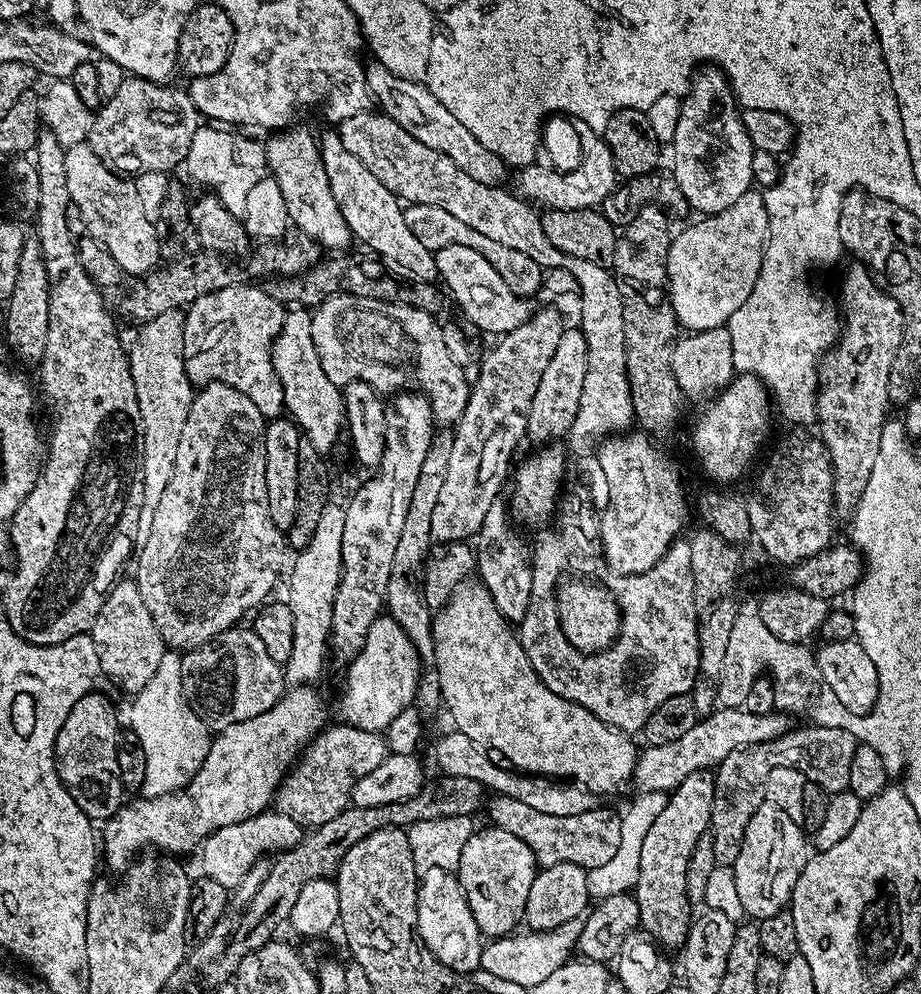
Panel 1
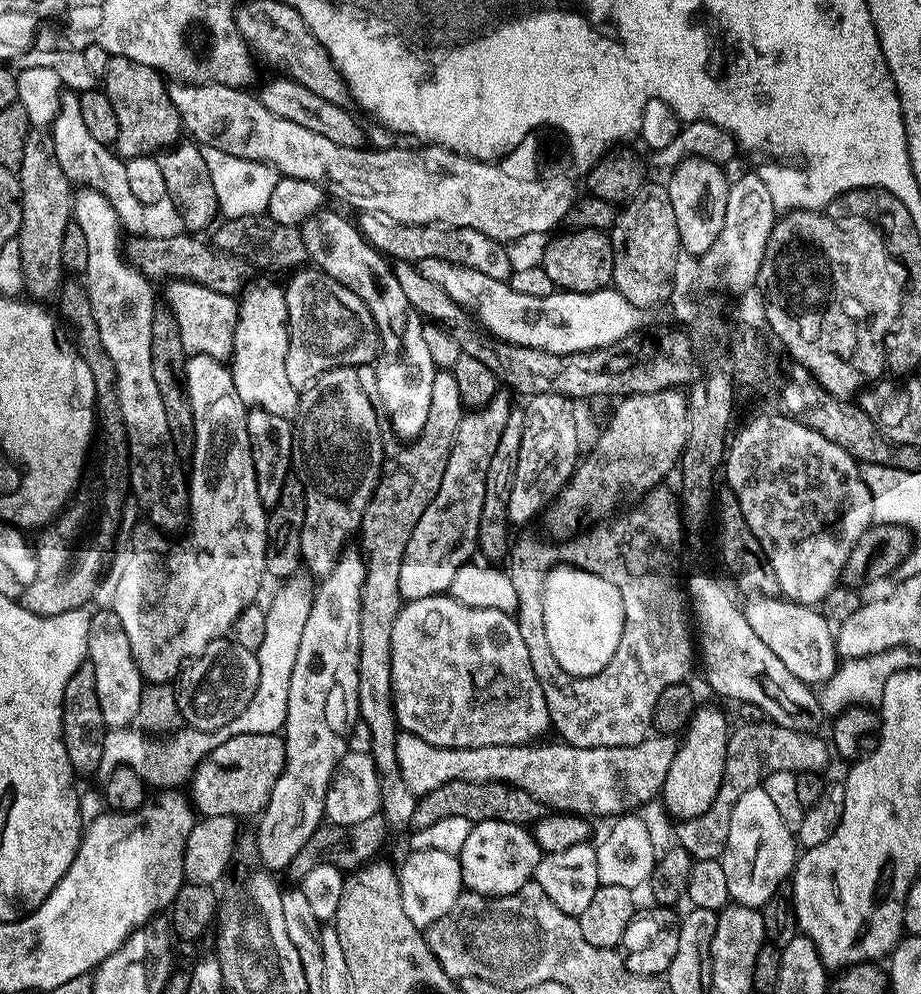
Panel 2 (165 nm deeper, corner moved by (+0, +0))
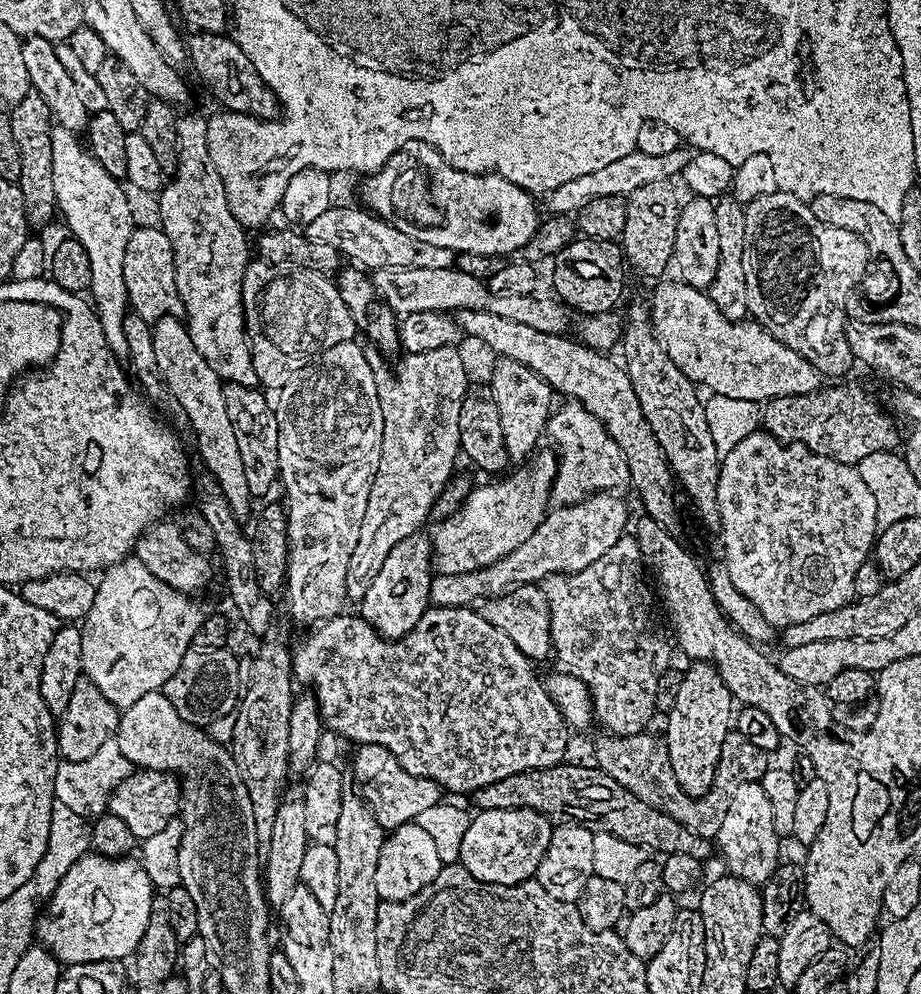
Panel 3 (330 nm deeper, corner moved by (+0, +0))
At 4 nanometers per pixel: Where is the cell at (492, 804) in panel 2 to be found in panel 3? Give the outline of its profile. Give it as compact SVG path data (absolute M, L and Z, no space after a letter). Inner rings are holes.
M561 762L549 768L531 768L510 774L510 778L498 778L498 782L490 782L490 786L471 793L470 800L477 804L475 807L481 812L525 808L547 816L557 825L580 824L592 833L613 832L626 842L642 844L653 853L660 852L656 854L690 854L690 858L704 862L714 852L709 840L694 834L694 830L686 830L682 822L674 820L672 812L663 812L642 802L642 798L630 794L626 786L614 782L610 774L595 766L587 768L584 764L568 763Z

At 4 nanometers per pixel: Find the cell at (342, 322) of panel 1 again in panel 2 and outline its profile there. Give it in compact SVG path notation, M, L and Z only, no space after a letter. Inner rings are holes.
M305 267L293 276L296 277L284 288L288 311L286 378L303 386L307 380L315 381L321 373L335 368L371 365L380 354L380 331L366 302L354 290L315 267Z

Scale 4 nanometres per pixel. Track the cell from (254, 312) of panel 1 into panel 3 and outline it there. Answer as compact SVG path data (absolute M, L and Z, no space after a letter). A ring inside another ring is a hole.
M133 227L132 237L126 248L124 277L131 311L144 320L155 322L181 311L180 291L176 288L176 251L172 249L172 240L163 228Z

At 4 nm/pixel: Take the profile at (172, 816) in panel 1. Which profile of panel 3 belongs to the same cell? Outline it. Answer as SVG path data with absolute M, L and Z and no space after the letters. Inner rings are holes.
M89 854L70 866L37 919L34 933L61 965L127 961L137 951L150 922L154 887L143 863L132 859Z

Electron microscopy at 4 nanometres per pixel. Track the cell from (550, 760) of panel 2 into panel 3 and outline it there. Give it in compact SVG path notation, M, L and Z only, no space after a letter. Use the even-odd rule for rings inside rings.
M362 744L356 751L354 768L356 780L360 783L359 791L364 797L364 803L376 813L377 822L386 830L411 824L418 818L418 814L422 814L422 810L430 810L430 806L441 803L440 785L425 776L410 774L401 766L398 758L386 750L386 746Z

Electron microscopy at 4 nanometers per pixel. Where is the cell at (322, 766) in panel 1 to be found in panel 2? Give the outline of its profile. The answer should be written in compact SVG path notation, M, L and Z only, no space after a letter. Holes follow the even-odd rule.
M234 734L222 746L202 758L190 777L190 803L201 817L228 815L235 818L259 817L268 804L274 784L284 769L284 737L270 734Z

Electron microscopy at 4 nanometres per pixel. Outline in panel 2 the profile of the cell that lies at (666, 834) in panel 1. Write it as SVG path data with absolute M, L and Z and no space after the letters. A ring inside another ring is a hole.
M700 706L692 713L682 739L677 743L674 762L670 762L670 774L666 774L662 801L677 821L706 814L706 810L710 810L710 802L714 802L718 794L718 786L722 786L730 727L727 718L714 707Z

